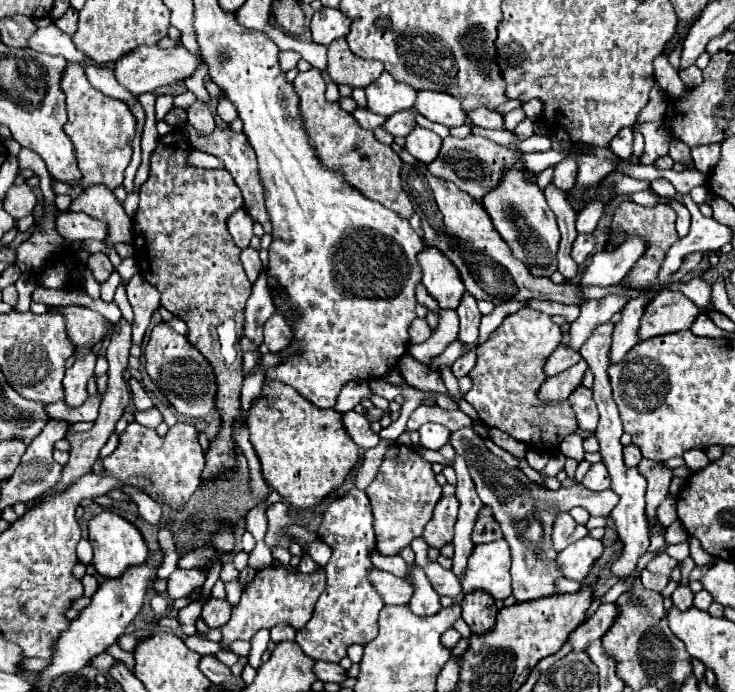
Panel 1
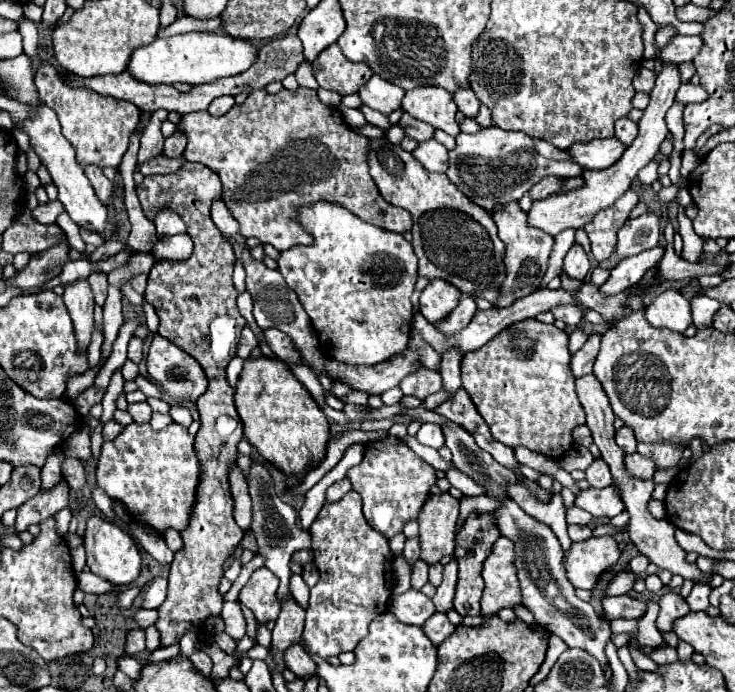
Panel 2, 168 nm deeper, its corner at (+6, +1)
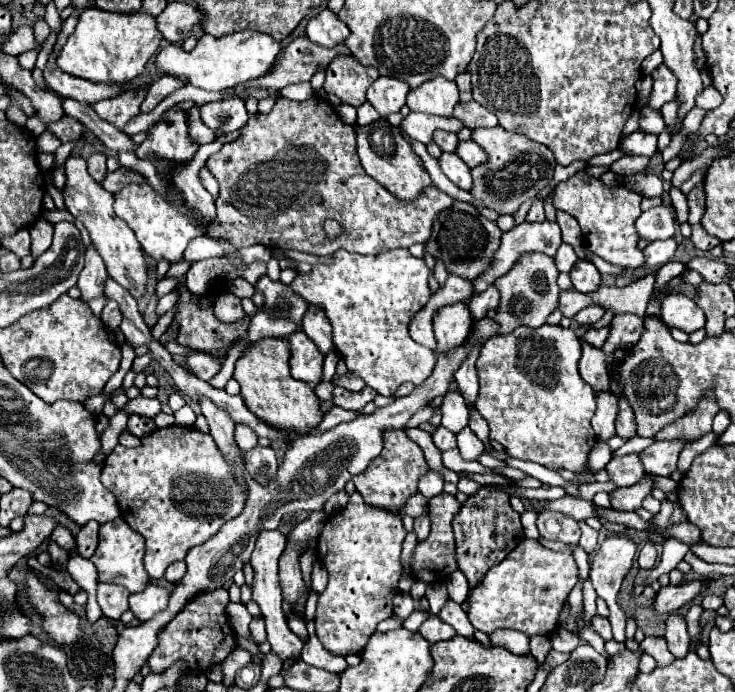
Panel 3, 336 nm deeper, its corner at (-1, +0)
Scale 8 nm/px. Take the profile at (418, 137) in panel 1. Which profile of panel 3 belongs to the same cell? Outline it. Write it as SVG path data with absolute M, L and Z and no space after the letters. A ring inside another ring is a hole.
M443 154L439 158L439 166L455 186L459 186L461 190L471 190L471 184L473 184L471 170L465 166L465 162L457 154Z

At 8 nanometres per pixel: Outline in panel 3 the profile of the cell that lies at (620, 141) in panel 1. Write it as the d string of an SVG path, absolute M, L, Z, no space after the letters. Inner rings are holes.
M645 108L645 110L641 110L639 128L641 128L643 132L661 134L661 132L665 130L665 120L663 120L663 116L661 116L661 110L653 110L653 108Z

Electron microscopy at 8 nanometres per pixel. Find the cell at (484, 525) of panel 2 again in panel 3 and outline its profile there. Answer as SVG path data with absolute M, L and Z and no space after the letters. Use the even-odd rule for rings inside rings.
M483 486L467 498L467 502L453 518L453 530L457 542L459 570L469 580L471 588L481 582L481 578L491 566L499 564L521 540L525 540L519 514L509 504L509 494L491 486Z

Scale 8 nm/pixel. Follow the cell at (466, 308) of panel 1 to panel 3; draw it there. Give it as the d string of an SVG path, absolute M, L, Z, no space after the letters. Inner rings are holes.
M447 392L443 398L443 404L441 404L441 410L443 410L441 426L451 430L453 434L461 432L467 426L469 410L467 410L467 404L459 392Z

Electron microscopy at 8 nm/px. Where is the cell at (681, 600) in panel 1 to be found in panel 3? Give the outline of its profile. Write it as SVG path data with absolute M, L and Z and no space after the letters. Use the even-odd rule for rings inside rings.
M673 614L667 620L667 648L675 658L685 658L689 652L689 634L687 634L687 624L679 614Z

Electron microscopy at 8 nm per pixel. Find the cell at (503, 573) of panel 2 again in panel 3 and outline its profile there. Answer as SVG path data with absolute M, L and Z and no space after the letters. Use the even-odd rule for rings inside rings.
M523 540L503 562L489 568L481 584L469 592L467 616L475 630L491 636L499 628L511 628L525 636L549 636L559 624L561 608L575 586L573 554L553 552L537 540Z

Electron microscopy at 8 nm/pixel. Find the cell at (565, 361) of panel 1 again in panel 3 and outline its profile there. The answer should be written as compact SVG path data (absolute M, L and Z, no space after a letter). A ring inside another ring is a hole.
M609 326L599 328L599 330L589 330L589 332L583 336L583 342L601 348L601 344L605 344L607 338L609 338Z

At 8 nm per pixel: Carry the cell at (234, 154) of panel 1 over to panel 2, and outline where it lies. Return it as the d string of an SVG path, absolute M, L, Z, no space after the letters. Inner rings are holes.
M298 87L296 91L282 89L276 95L268 91L252 91L242 105L234 105L226 115L212 117L208 111L182 115L178 133L186 135L188 145L184 157L188 161L198 161L214 171L218 171L224 183L222 201L232 211L240 223L240 233L244 237L258 237L262 243L274 245L278 251L290 249L294 245L310 243L310 235L298 225L296 209L304 203L316 203L320 199L342 203L360 219L384 227L388 231L404 233L412 227L410 213L402 207L394 207L378 195L378 187L368 173L366 155L370 153L370 139L354 131L342 117L332 117L334 109L324 105L314 89Z

